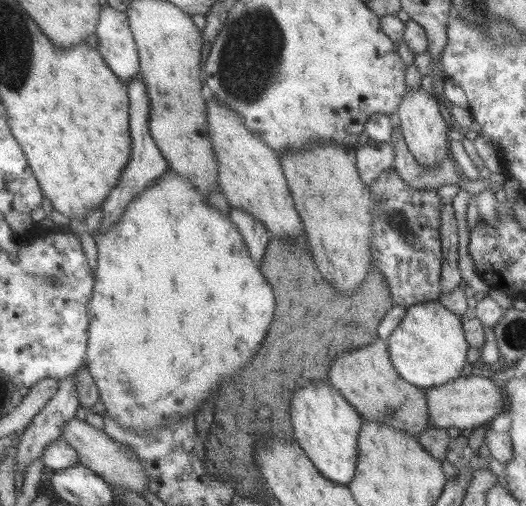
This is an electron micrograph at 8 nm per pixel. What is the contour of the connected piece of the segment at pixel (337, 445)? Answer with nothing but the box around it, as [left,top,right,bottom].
[289,381,362,484]

